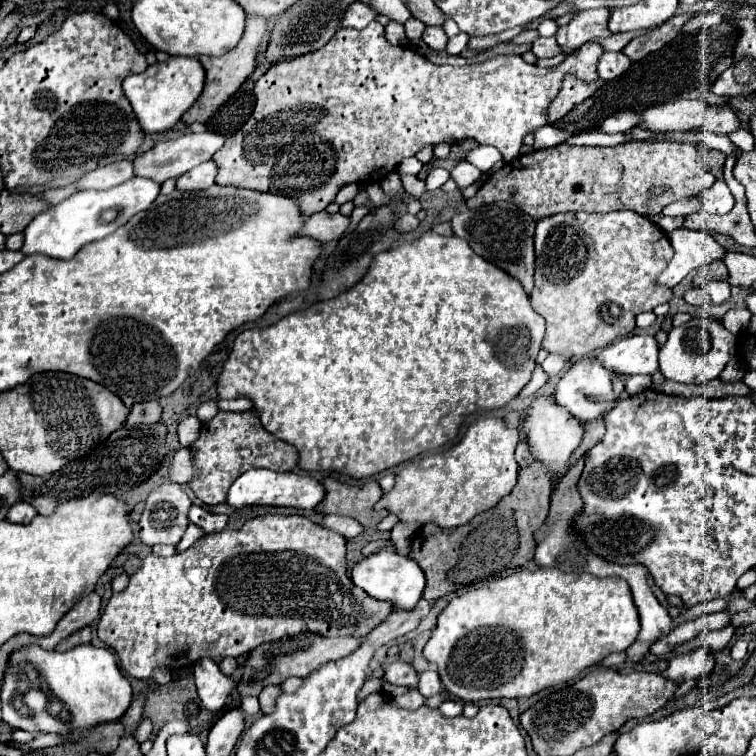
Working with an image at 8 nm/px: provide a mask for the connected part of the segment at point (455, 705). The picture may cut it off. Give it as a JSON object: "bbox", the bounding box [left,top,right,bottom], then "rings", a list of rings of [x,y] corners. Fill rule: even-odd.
{"bbox":[439,699,463,717],"rings":[[[447,699],[447,701],[443,701],[443,703],[439,705],[439,713],[441,713],[443,717],[457,717],[457,715],[461,715],[461,711],[463,711],[463,703],[461,703],[461,701]]]}

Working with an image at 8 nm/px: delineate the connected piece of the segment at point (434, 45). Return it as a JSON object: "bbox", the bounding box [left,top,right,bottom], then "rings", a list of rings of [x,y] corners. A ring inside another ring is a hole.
{"bbox":[423,25,447,51],"rings":[[[429,25],[429,27],[425,27],[425,33],[423,33],[423,41],[431,47],[431,49],[435,49],[435,51],[441,51],[441,49],[445,49],[445,45],[447,45],[447,35],[445,35],[445,31],[443,31],[443,27],[437,27],[437,25]]]}

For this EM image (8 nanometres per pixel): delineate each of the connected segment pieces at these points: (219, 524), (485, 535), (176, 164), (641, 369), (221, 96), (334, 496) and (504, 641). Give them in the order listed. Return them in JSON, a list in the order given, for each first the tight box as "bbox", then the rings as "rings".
[{"bbox":[189,505,229,533],"rings":[[[193,505],[189,511],[189,521],[199,525],[205,533],[213,533],[213,531],[221,531],[227,527],[229,523],[229,515],[225,513],[209,513],[203,507]]]},{"bbox":[409,461,553,601],"rings":[[[533,461],[529,467],[519,471],[517,485],[509,495],[505,495],[493,509],[475,515],[469,523],[453,529],[443,529],[433,523],[423,525],[417,531],[409,553],[409,557],[419,563],[427,579],[423,599],[435,601],[505,569],[531,565],[537,547],[533,531],[541,527],[549,513],[551,489],[553,481],[547,467],[541,461]]]},{"bbox":[133,133,225,183],"rings":[[[185,133],[183,137],[179,139],[171,139],[171,141],[161,141],[161,143],[155,143],[149,151],[141,153],[135,157],[133,161],[133,167],[135,167],[135,175],[141,175],[141,177],[153,177],[153,181],[157,183],[163,183],[171,177],[179,177],[183,175],[185,171],[193,169],[195,165],[203,163],[203,161],[209,161],[213,157],[213,153],[217,149],[221,149],[221,145],[225,143],[225,137],[223,135],[217,135],[217,133]]]},{"bbox":[595,335,659,375],"rings":[[[631,335],[623,337],[605,347],[595,357],[603,367],[613,373],[653,375],[659,369],[657,341],[653,335]]]},{"bbox":[183,15,269,125],"rings":[[[247,15],[247,27],[245,27],[245,33],[241,37],[241,41],[237,43],[237,47],[233,47],[231,51],[227,51],[225,55],[221,57],[209,57],[209,55],[201,55],[199,61],[201,65],[205,67],[207,71],[207,79],[205,79],[205,89],[201,93],[201,97],[195,101],[193,109],[189,109],[189,113],[185,113],[183,117],[183,123],[189,125],[193,121],[199,121],[199,123],[205,123],[225,101],[227,97],[231,97],[239,87],[241,83],[255,71],[257,67],[257,55],[259,55],[259,49],[261,49],[261,43],[265,39],[265,35],[269,33],[269,19],[267,17],[261,17],[261,15]]]},{"bbox":[317,477,387,529],"rings":[[[327,477],[323,481],[327,495],[317,505],[319,513],[335,513],[335,515],[347,515],[359,521],[365,529],[377,527],[377,523],[387,513],[375,513],[373,505],[381,499],[383,489],[377,481],[365,481],[359,485],[347,485],[345,481],[339,481],[335,477]]]},{"bbox":[423,567,639,703],"rings":[[[555,567],[537,571],[521,569],[485,587],[455,597],[437,617],[437,627],[427,641],[423,655],[439,667],[443,687],[465,703],[499,697],[531,697],[547,687],[567,683],[583,669],[597,665],[609,653],[625,651],[639,635],[639,613],[631,589],[623,579],[599,579],[589,573],[565,573]]]}]

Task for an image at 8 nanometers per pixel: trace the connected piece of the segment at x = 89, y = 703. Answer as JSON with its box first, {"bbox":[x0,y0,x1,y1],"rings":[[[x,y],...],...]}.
{"bbox":[1,645,131,743],"rings":[[[39,645],[11,653],[1,685],[3,721],[29,733],[67,733],[57,743],[77,743],[79,731],[117,721],[131,703],[131,685],[119,671],[113,653],[105,647],[77,645],[69,651],[45,651]]]}

